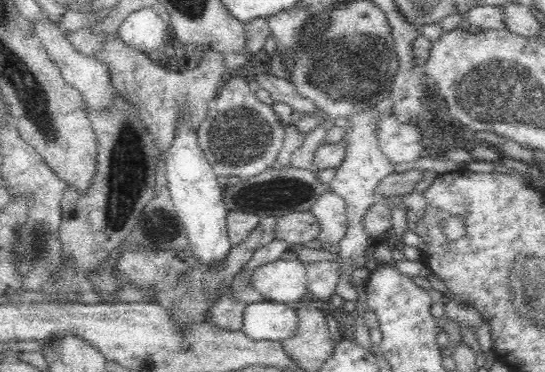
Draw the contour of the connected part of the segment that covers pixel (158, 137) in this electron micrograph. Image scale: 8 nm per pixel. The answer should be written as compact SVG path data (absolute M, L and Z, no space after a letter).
M118 35L107 36L105 45L101 46L95 57L109 65L109 78L113 82L111 86L121 98L125 98L126 103L138 111L146 129L151 132L155 155L164 152L165 157L173 143L179 115L184 115L184 119L188 119L188 125L198 132L201 123L209 115L209 103L218 95L223 85L223 75L228 69L224 64L226 55L213 49L206 50L197 67L189 71L179 72L175 66L162 69L148 55L124 45Z

